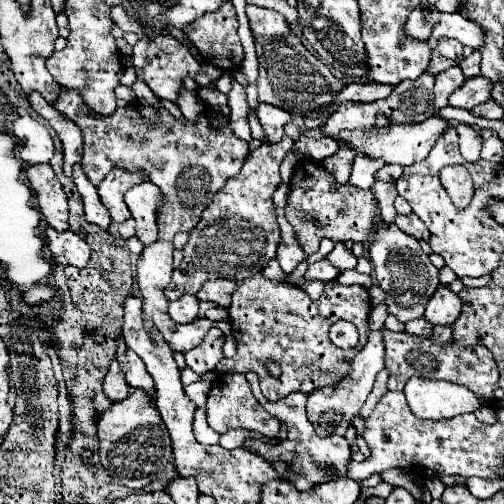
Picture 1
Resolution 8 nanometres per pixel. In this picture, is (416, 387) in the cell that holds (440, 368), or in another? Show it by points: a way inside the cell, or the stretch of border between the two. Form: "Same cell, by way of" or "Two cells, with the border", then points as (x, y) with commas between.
Two cells, with the border (403, 391), (405, 384), (413, 376), (447, 381), (471, 390), (484, 405)

